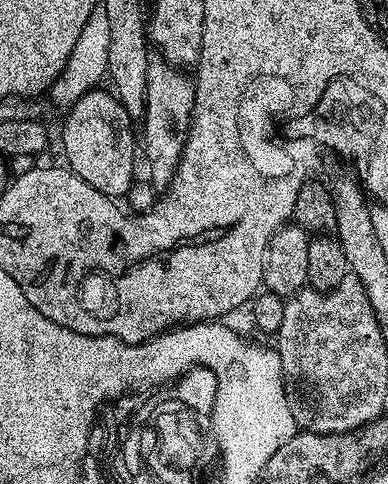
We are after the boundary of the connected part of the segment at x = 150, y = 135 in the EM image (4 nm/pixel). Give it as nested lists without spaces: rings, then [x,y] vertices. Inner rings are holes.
[[[176,72],[172,78],[172,84],[160,85],[151,80],[147,83],[147,115],[145,124],[141,129],[141,149],[151,156],[150,180],[156,186],[165,187],[175,174],[175,168],[179,157],[183,153],[183,143],[187,139],[187,133],[191,129],[191,111],[195,106],[195,83],[190,76],[187,77]],[[173,91],[173,93],[171,93]],[[175,121],[175,125],[173,122]]]

